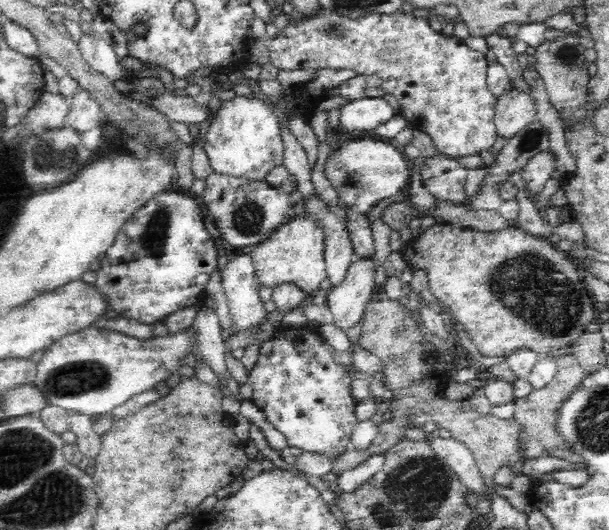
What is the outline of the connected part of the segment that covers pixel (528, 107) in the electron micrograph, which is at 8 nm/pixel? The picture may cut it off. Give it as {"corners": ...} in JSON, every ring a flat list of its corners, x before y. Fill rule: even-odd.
{"corners":[[508,89,498,97,495,112,496,131,500,138,510,139,535,121,534,97]]}

